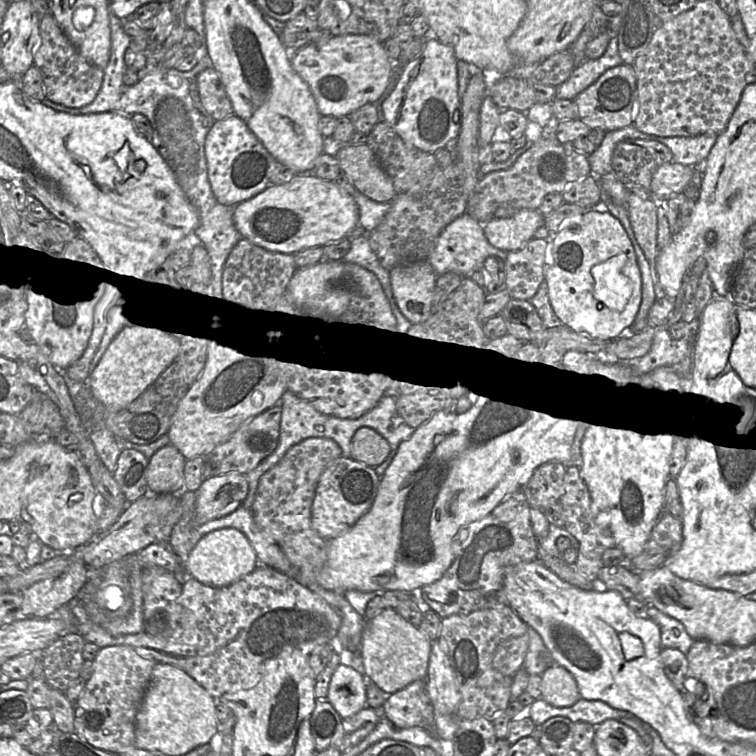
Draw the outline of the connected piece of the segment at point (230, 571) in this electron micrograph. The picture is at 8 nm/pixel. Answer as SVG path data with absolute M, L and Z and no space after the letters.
M224 528L206 534L197 542L188 556L185 572L186 577L205 585L226 587L251 574L258 566L257 555L246 535L234 528Z

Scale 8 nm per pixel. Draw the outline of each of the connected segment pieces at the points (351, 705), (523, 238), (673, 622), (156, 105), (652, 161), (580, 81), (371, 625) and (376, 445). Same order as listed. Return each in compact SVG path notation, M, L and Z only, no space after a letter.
M339 664L330 681L327 700L343 719L360 712L367 705L363 675Z
M521 209L512 217L493 219L483 228L493 247L513 252L533 239L536 230L542 225L544 216L538 210Z
M653 606L648 607L647 615L660 628L661 648L678 649L684 655L688 653L694 640L688 635L680 621L664 614Z
M112 11L109 14L109 21L110 58L104 68L103 82L94 101L82 108L69 108L51 102L47 98L42 103L56 111L72 115L117 112L129 116L139 113L147 117L153 130L152 145L170 167L187 200L198 211L199 225L193 235L206 248L211 258L212 289L215 298L219 304L226 304L223 294L223 270L229 254L242 237L233 220L235 206L220 204L212 192L208 179L204 144L214 119L202 106L197 77L202 71L213 66L211 58L207 54L203 55L190 71L185 72L174 68L164 68L158 64L150 68L150 71L135 85L125 85L123 76L127 67L124 62L124 53L129 46L131 37L123 30L123 20Z
M627 139L620 142L612 155L612 172L627 190L643 199L651 198L651 181L655 171L664 163L671 162L673 154L662 143L642 139Z
M618 37L610 39L605 53L597 59L586 59L576 66L570 77L556 87L556 98L573 100L594 84L608 69L623 64L618 52Z
M386 608L369 620L363 630L359 654L366 674L387 694L396 693L416 680L426 679L432 642L395 609Z
M361 427L352 438L351 457L368 466L380 465L389 453L389 442L372 428Z

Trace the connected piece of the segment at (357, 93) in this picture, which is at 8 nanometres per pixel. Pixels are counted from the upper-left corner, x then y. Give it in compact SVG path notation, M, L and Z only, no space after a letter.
M369 35L330 36L326 41L310 43L292 52L291 63L309 86L321 116L329 115L337 119L377 101L394 76L394 64L384 45Z

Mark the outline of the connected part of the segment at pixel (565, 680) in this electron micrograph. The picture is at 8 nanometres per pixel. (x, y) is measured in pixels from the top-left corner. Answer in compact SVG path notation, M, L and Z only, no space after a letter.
M549 666L542 674L542 699L554 707L570 707L582 697L574 676L563 666Z

